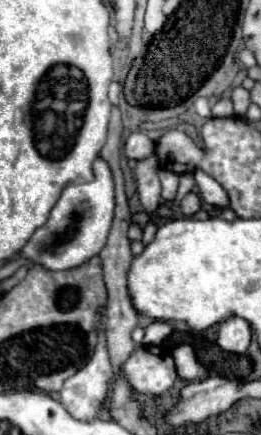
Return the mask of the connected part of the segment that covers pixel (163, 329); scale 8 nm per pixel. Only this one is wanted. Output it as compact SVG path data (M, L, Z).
M153 321L147 329L145 329L145 337L143 337L143 345L161 345L163 339L173 331L171 323L165 321Z

